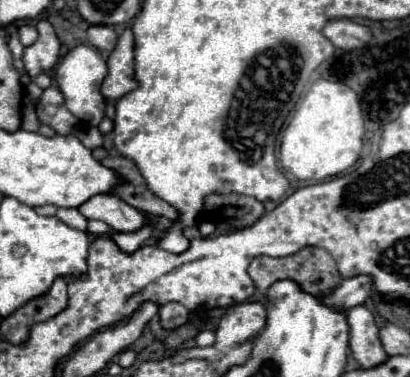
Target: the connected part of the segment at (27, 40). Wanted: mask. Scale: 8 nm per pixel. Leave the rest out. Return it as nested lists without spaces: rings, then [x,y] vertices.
[[[21,26],[19,28],[19,40],[23,46],[31,46],[37,40],[37,30],[33,26]]]

